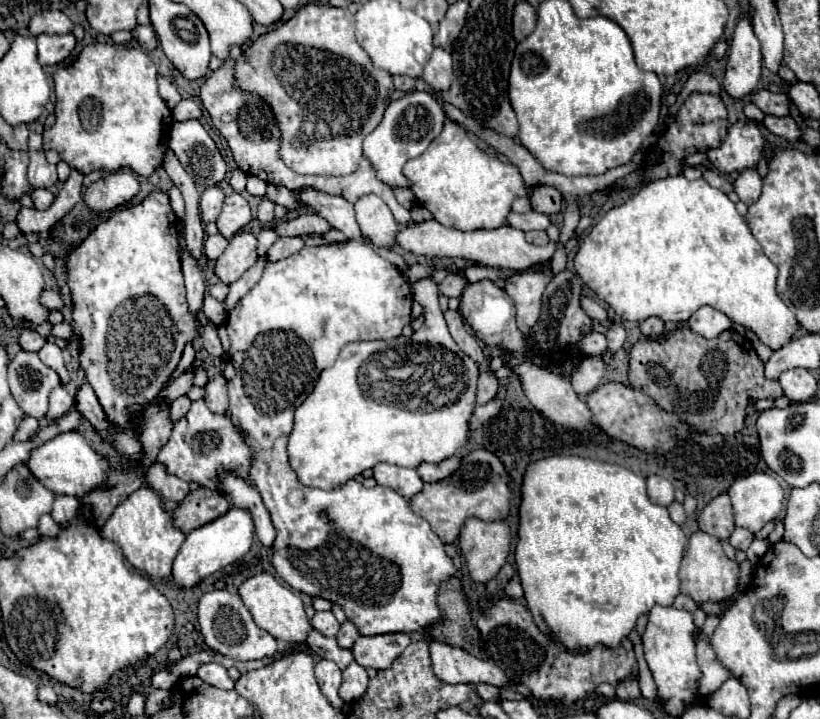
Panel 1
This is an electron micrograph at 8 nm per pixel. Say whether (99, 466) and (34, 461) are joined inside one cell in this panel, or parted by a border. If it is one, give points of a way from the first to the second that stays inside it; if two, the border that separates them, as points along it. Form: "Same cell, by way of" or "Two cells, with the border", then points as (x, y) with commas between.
Same cell, by way of (67, 465)

